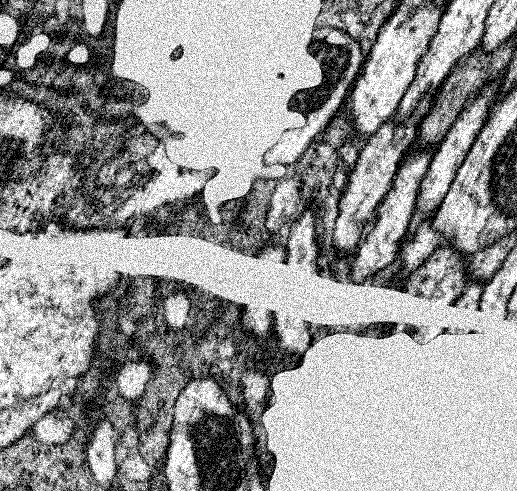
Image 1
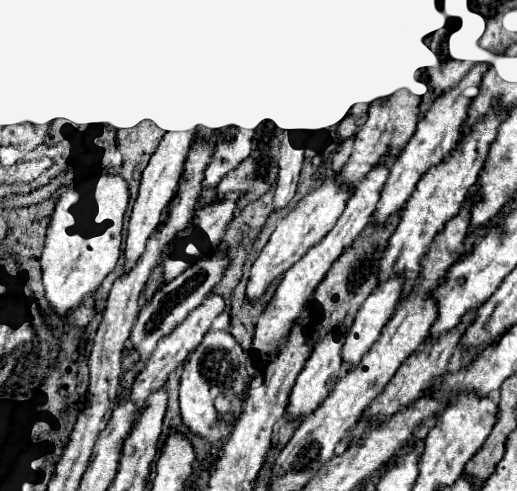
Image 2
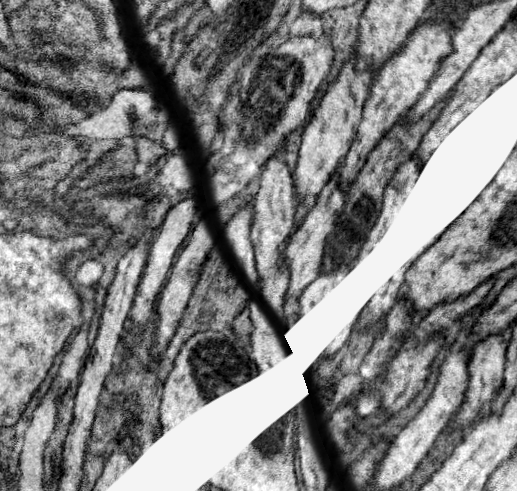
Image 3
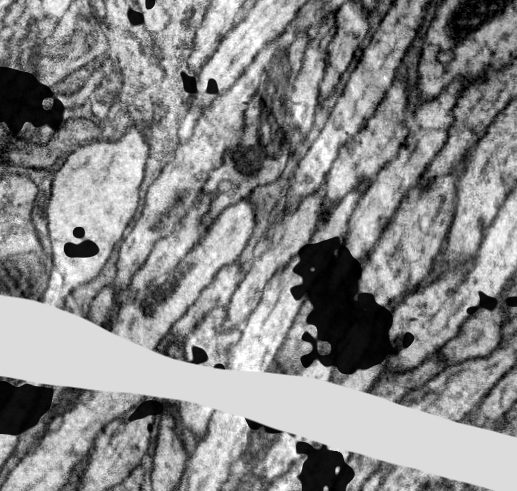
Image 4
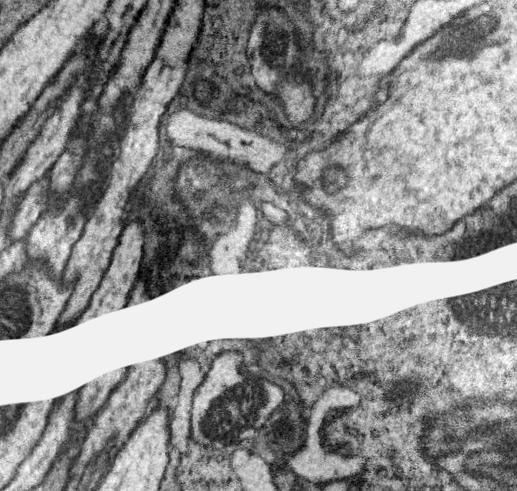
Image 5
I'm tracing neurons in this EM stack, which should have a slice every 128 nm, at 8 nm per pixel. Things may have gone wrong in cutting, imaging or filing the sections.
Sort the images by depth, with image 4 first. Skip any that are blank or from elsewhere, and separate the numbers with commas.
4, 2, 3, 1, 5

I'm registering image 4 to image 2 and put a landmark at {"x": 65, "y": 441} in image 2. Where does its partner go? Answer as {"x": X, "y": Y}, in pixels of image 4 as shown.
{"x": 60, "y": 464}

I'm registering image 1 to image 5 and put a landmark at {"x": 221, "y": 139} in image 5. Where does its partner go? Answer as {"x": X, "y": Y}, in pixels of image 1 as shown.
{"x": 279, "y": 361}

